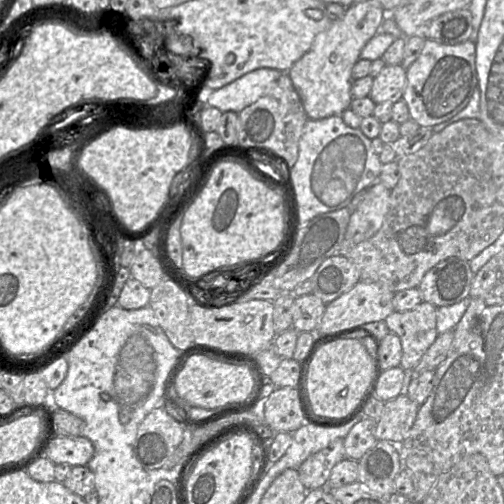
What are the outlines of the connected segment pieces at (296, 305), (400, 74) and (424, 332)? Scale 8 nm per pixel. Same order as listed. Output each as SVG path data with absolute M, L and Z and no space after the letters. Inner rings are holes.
M314 294L294 298L292 306L293 329L314 332L324 314L326 304Z
M385 65L373 79L369 97L375 104L402 99L406 86L406 70L401 65Z
M422 301L411 310L393 311L385 319L390 332L396 334L401 341L402 358L400 361L400 367L406 372L413 371L422 356L438 336L436 329L436 310L437 307L431 303Z

